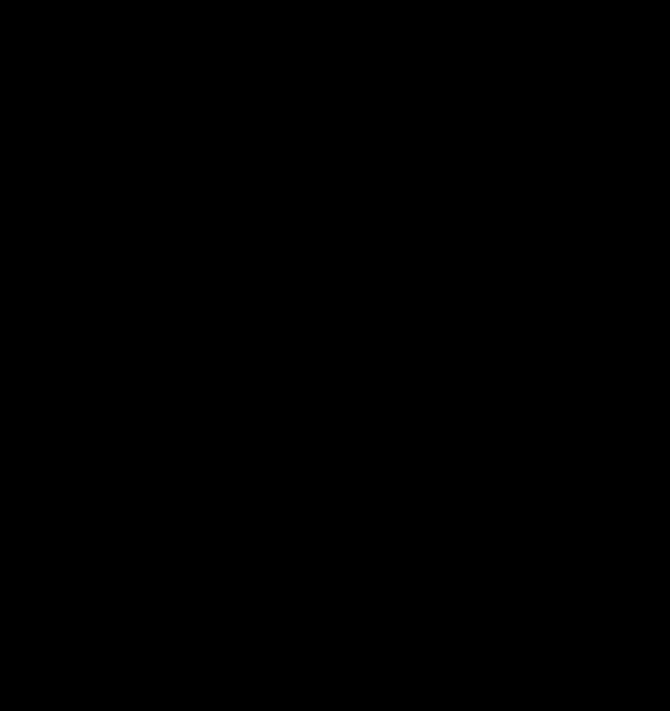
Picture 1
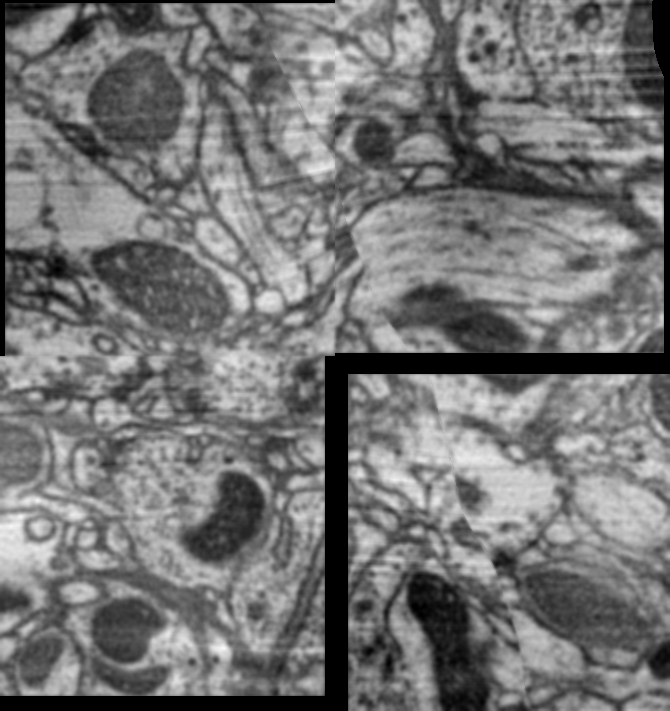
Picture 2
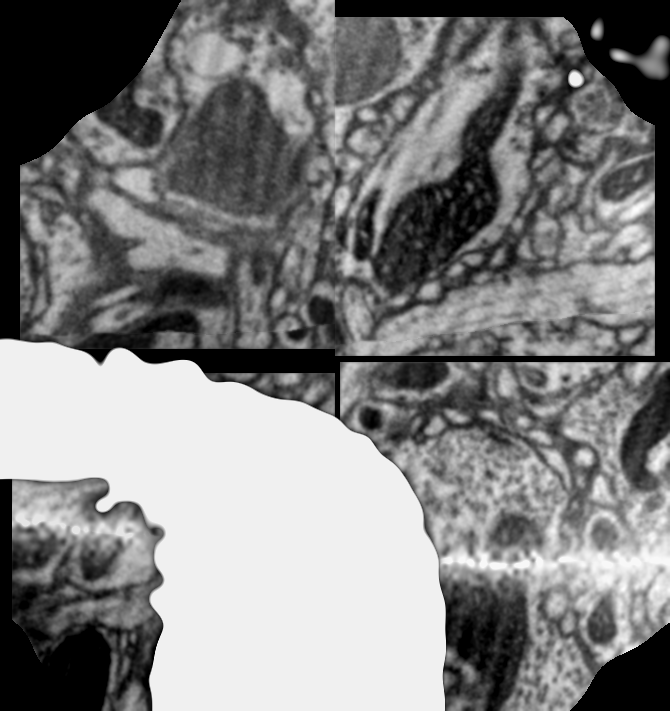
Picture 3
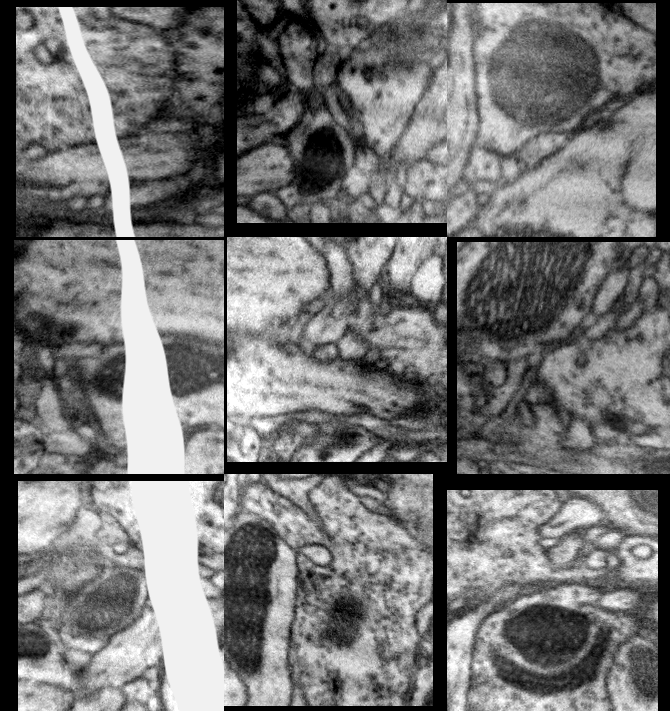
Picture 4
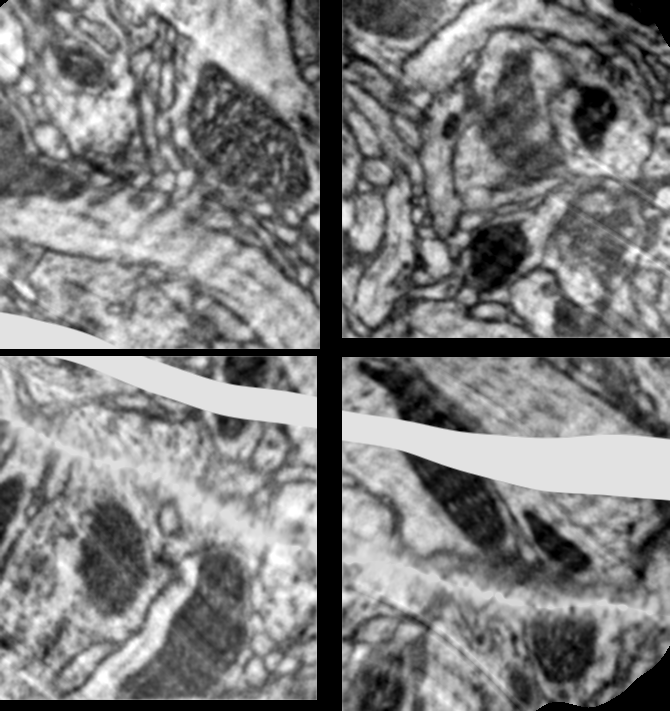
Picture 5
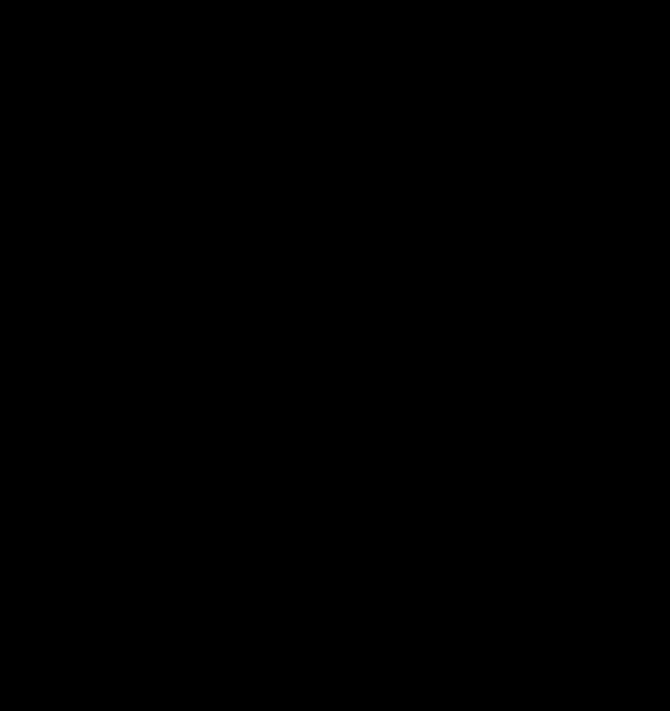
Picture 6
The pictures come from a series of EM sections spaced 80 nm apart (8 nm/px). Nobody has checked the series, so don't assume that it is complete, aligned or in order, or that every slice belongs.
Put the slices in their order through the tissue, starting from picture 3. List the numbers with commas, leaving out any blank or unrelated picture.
3, 5, 4, 2

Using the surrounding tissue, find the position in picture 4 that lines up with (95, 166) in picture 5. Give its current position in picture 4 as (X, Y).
(611, 421)

